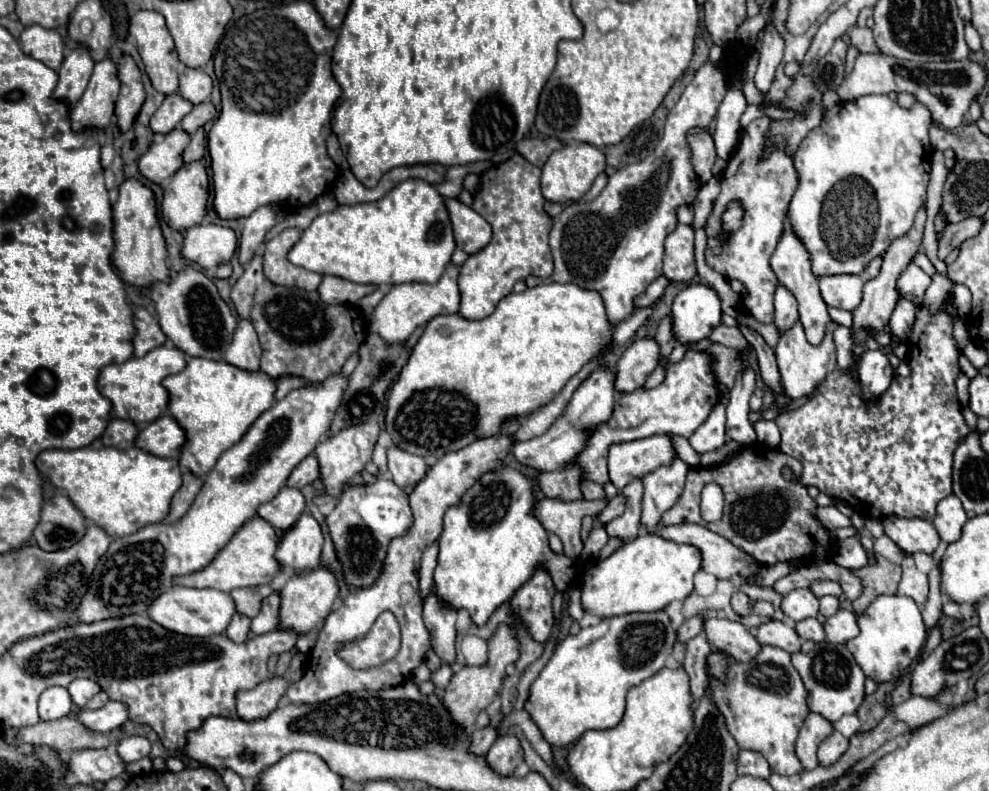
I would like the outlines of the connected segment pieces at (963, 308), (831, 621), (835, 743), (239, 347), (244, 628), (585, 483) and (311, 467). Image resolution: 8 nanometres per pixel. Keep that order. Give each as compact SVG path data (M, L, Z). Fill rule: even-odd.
M954 284L952 298L954 298L954 304L956 304L956 308L958 308L960 318L964 318L964 316L970 312L970 306L972 306L970 290L968 290L964 284Z
M842 608L824 622L824 630L826 630L828 642L832 644L846 644L850 638L856 638L860 634L856 624L856 614Z
M832 732L820 746L818 746L818 764L830 766L834 764L848 748L848 738L844 738L840 732Z
M240 318L234 338L224 354L224 360L234 366L254 372L260 368L260 356L262 356L262 348L260 348L260 342L258 342L252 322Z
M236 612L230 626L228 626L228 630L226 630L226 636L232 642L244 642L248 638L248 632L250 632L250 622L252 622L252 618Z
M582 480L582 494L586 500L596 500L596 498L606 498L604 496L604 488L596 482L590 480Z
M310 454L294 468L294 472L288 478L288 486L302 488L306 484L316 482L318 478L320 478L320 466L318 466L318 460L316 460L316 454Z

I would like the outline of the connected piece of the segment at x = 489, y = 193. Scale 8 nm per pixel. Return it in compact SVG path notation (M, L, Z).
M514 154L508 162L492 166L490 170L486 170L482 174L482 184L480 184L480 190L474 194L472 208L486 222L492 224L494 236L484 250L468 256L468 260L462 264L460 278L458 278L460 294L462 294L460 316L466 320L482 320L494 312L496 304L512 292L512 286L518 280L524 280L530 274L540 276L540 278L552 276L554 264L552 264L552 254L550 254L550 246L548 246L548 232L550 232L552 224L550 224L550 216L544 212L544 196L540 192L540 168L536 168L534 164L524 160L520 154Z

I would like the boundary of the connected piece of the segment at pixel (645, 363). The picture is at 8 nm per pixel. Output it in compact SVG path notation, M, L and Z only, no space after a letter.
M640 338L632 346L628 346L616 364L616 392L628 394L642 388L646 378L658 366L658 354L658 344L652 338Z

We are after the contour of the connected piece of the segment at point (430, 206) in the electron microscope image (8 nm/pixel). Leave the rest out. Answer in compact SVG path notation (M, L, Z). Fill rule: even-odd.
M408 178L396 184L388 194L376 202L362 204L338 204L332 212L318 214L312 224L302 232L302 238L288 252L288 260L318 274L334 274L356 284L394 286L404 282L434 284L454 253L454 236L450 216L444 204L444 196L428 182L420 178Z

